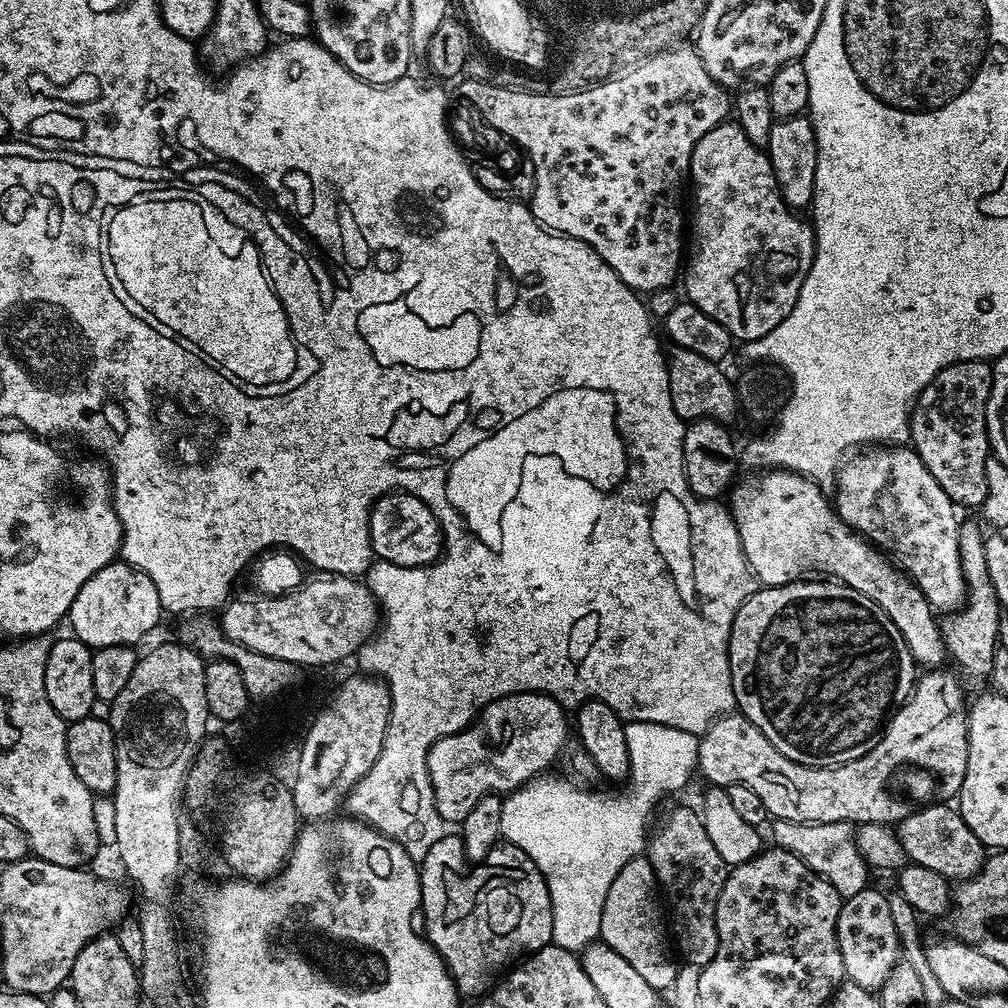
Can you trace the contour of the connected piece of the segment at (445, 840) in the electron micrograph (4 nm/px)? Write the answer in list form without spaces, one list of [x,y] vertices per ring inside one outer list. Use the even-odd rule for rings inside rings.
[[[445,834],[441,840],[434,842],[434,846],[430,846],[426,858],[419,861],[418,871],[419,911],[424,912],[423,935],[444,959],[461,997],[483,997],[513,965],[552,943],[552,899],[548,883],[536,863],[518,846],[501,842],[490,850],[490,854],[486,854],[484,860],[473,863],[464,855],[464,844],[459,835]]]

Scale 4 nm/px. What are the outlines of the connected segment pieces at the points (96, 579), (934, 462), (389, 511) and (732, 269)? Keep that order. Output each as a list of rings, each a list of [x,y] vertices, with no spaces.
[[[113,562],[102,566],[102,570],[94,573],[86,582],[86,586],[82,586],[82,590],[78,590],[78,598],[74,598],[66,620],[67,623],[72,623],[71,635],[95,650],[106,646],[122,646],[123,644],[129,646],[139,645],[139,640],[147,632],[155,630],[160,616],[162,617],[162,609],[154,582],[150,582],[150,578],[146,574],[142,574],[130,564]]]
[[[963,360],[962,362],[954,362],[950,366],[946,366],[942,371],[931,380],[930,383],[916,396],[916,402],[912,406],[910,419],[908,421],[908,434],[910,444],[914,451],[918,454],[918,458],[922,458],[922,462],[926,466],[926,470],[930,470],[930,474],[934,474],[934,482],[938,482],[938,486],[942,486],[942,490],[946,490],[946,494],[952,499],[953,504],[968,508],[979,509],[986,498],[986,458],[990,455],[990,447],[987,432],[987,402],[990,398],[992,390],[992,378],[994,375],[993,365],[986,360]]]
[[[393,490],[377,498],[372,506],[370,522],[372,554],[377,561],[403,568],[417,568],[433,564],[445,551],[444,531],[434,518],[430,506],[409,492]]]
[[[735,122],[719,124],[714,126],[714,130],[702,134],[702,138],[694,146],[690,184],[691,187],[696,187],[696,197],[693,200],[691,197],[690,200],[690,232],[692,228],[692,240],[690,236],[690,247],[687,249],[686,263],[682,268],[684,292],[688,295],[685,296],[687,303],[698,306],[698,310],[702,310],[702,314],[710,314],[710,318],[714,318],[714,322],[721,324],[731,334],[733,341],[747,342],[762,338],[766,334],[770,334],[770,330],[774,330],[774,326],[778,326],[778,322],[782,322],[782,318],[786,318],[790,314],[790,310],[802,290],[802,282],[810,270],[812,259],[816,253],[816,233],[811,223],[807,219],[799,220],[796,217],[799,215],[789,208],[788,203],[781,198],[774,178],[774,170],[768,161],[767,151],[754,146],[754,142],[750,142],[750,138],[746,138],[746,134],[742,134],[740,125]]]

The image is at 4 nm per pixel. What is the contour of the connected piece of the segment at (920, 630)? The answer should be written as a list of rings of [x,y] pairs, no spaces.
[[[764,470],[759,474],[748,474],[744,481],[731,489],[732,504],[730,511],[732,520],[736,523],[738,538],[742,542],[744,557],[752,570],[753,577],[761,585],[773,588],[790,584],[801,579],[810,568],[818,568],[819,573],[829,574],[841,584],[848,584],[854,590],[866,594],[898,626],[912,659],[920,666],[940,666],[946,660],[944,651],[944,636],[940,633],[940,620],[927,598],[918,590],[916,583],[908,577],[885,553],[865,540],[859,532],[853,532],[836,513],[833,501],[826,497],[825,489],[819,483],[806,478],[797,472],[783,470]]]

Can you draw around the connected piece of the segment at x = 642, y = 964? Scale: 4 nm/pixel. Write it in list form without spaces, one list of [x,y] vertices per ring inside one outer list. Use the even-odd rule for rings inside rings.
[[[647,855],[630,858],[630,862],[626,862],[626,866],[618,870],[618,878],[610,882],[610,891],[606,893],[606,902],[602,906],[599,939],[622,954],[622,958],[626,958],[626,962],[630,962],[630,966],[634,966],[634,970],[638,970],[638,974],[642,974],[642,978],[646,978],[652,988],[671,989],[678,964],[677,961],[672,961],[674,952],[670,947],[662,893]]]

